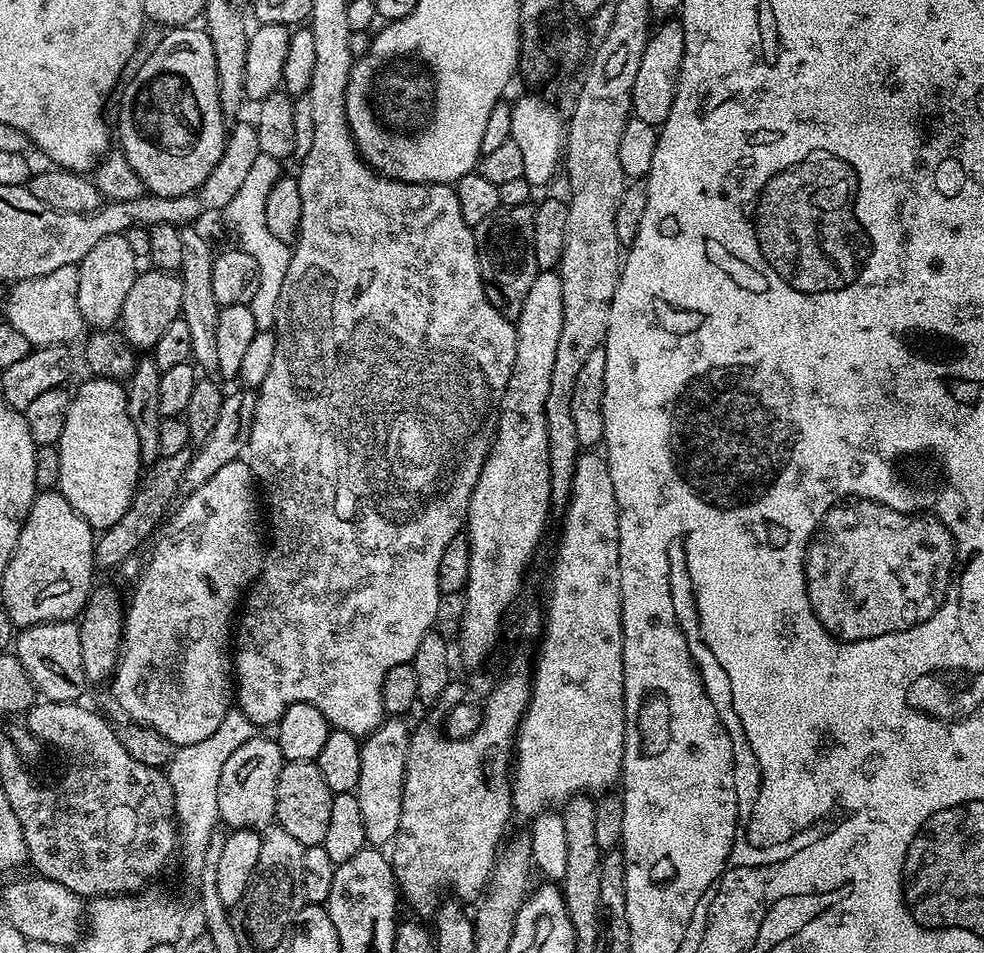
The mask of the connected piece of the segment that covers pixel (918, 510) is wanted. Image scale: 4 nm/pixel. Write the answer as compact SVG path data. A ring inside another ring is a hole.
M844 492L844 496L836 496L836 500L828 504L827 510L820 515L820 521L812 524L812 529L810 538L804 540L804 548L800 551L800 584L804 584L804 600L808 600L808 608L814 610L818 622L822 622L822 630L826 630L826 634L830 634L835 640L841 642L865 640L891 632L906 632L909 628L929 620L939 610L941 602L950 591L950 585L954 580L954 569L958 564L956 539L952 536L952 531L934 514L934 510L929 510L926 506L896 508L896 504L888 504L888 500L876 500L876 496L860 496L860 492Z

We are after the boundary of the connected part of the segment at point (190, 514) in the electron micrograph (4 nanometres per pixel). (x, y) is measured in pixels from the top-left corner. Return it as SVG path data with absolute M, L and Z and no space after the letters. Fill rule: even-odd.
M241 458L234 462L226 462L226 466L222 466L222 470L218 470L218 474L214 474L214 478L210 478L210 482L205 482L202 486L198 486L198 490L187 493L175 505L174 511L167 517L162 531L155 537L154 543L151 545L151 548L153 547L152 553L147 553L146 563L134 581L136 589L132 592L132 604L130 600L124 618L122 651L120 659L116 662L116 670L110 677L112 696L116 699L117 706L128 715L129 721L139 722L146 728L158 730L158 734L162 734L174 746L193 744L194 742L202 742L202 738L210 738L210 734L214 734L214 730L218 730L218 726L222 726L222 718L226 718L230 701L234 696L234 652L230 647L230 629L233 627L234 617L238 612L238 601L241 599L242 590L251 588L253 580L260 575L266 551L265 541L260 541L259 520L260 516L262 520L262 508L261 505L260 508L256 505L256 496L258 500L258 488L254 483L252 467L248 465L247 459Z

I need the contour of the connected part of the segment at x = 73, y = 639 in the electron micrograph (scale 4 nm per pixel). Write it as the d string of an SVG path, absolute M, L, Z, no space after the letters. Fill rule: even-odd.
M51 620L19 629L14 640L14 655L45 701L71 704L81 699L84 687L89 687L90 681L82 666L80 625L76 620Z

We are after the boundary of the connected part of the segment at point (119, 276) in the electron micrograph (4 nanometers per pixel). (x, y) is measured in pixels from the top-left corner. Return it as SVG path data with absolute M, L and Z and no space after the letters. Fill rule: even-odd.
M124 235L102 238L102 242L98 242L98 246L80 260L78 310L85 325L96 330L108 330L119 321L122 306L126 306L126 294L130 294L130 286L134 286L138 275L136 264L138 258L134 250L130 250L130 242L126 242Z

